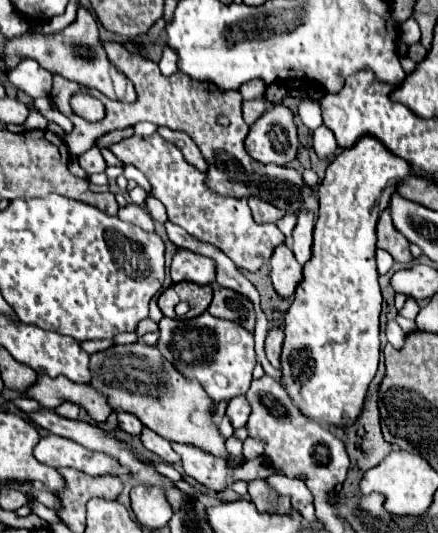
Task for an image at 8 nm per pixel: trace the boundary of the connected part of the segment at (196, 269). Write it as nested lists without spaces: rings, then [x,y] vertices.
[[[179,248],[171,262],[171,280],[173,282],[187,280],[187,282],[195,282],[201,286],[215,282],[215,262],[207,256]]]

